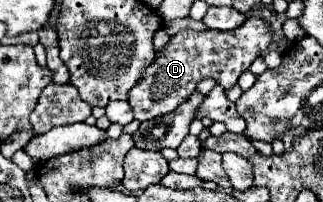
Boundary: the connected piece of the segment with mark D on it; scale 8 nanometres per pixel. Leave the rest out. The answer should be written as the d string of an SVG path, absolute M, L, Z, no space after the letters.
M248 17L234 31L180 31L170 37L168 45L156 55L154 63L142 71L142 79L130 89L128 103L138 121L148 121L166 113L172 113L182 105L196 89L202 79L214 79L220 87L230 89L236 85L242 71L246 71L252 61L262 55L272 43L272 29L260 17Z

